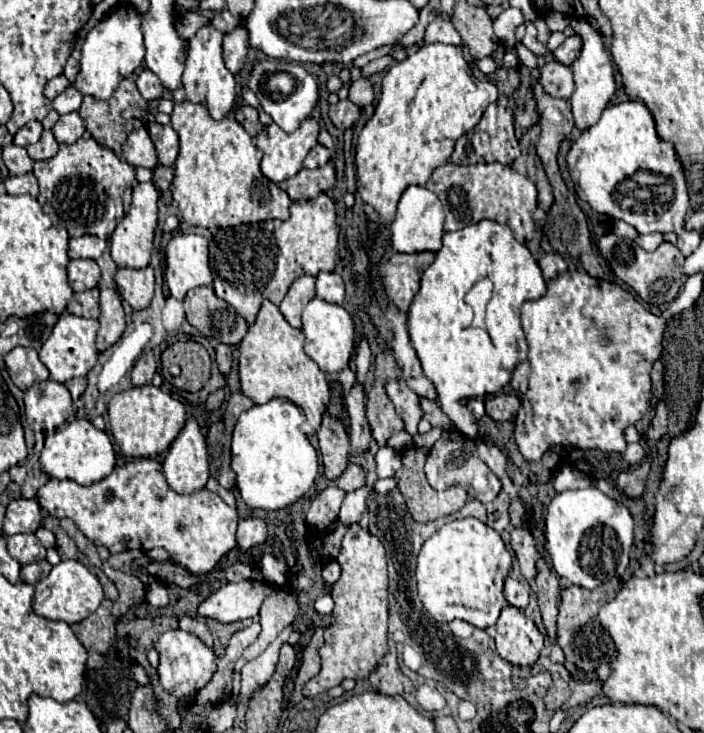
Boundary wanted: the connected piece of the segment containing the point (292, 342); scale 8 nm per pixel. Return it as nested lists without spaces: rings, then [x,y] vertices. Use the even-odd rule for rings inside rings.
[[[263,300],[255,322],[247,328],[245,338],[237,346],[239,380],[241,380],[241,392],[255,404],[265,404],[271,398],[283,396],[301,406],[307,416],[301,430],[309,436],[319,430],[321,416],[329,404],[329,384],[319,366],[305,354],[303,344],[305,334],[299,328],[289,326],[273,302]]]

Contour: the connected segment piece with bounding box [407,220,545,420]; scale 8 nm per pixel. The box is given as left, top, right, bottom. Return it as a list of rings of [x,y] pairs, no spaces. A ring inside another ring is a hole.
[[[481,220],[477,224],[465,226],[463,230],[443,234],[443,248],[437,252],[435,262],[421,276],[421,288],[407,312],[407,326],[423,372],[435,384],[441,410],[451,420],[455,420],[455,402],[461,402],[463,398],[495,394],[511,380],[515,366],[527,358],[525,336],[517,318],[521,302],[537,300],[543,294],[545,280],[537,262],[527,246],[515,240],[507,226],[493,220]],[[487,276],[499,290],[513,288],[513,342],[483,344],[483,330],[471,328],[473,312],[465,304],[465,294],[475,286],[475,282]]]

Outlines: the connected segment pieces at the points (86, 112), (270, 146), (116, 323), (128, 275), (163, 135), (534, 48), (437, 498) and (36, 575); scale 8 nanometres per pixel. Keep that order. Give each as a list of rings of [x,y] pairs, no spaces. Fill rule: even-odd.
[[[123,78],[117,86],[117,90],[113,92],[113,96],[105,102],[93,98],[93,96],[85,96],[83,104],[79,108],[79,114],[85,122],[85,128],[93,134],[93,138],[101,144],[111,148],[117,156],[121,156],[121,144],[125,142],[125,138],[139,126],[145,126],[147,122],[147,102],[143,100],[143,96],[139,94],[135,82],[131,78]]]
[[[305,118],[293,134],[283,132],[277,124],[265,126],[263,132],[257,136],[257,148],[263,152],[263,160],[261,160],[263,176],[275,184],[295,176],[303,168],[303,158],[307,156],[307,152],[317,144],[317,136],[319,136],[319,124],[313,118]]]
[[[101,288],[99,304],[101,304],[101,314],[97,330],[97,350],[103,352],[121,338],[125,330],[125,312],[119,294],[111,288]]]
[[[147,266],[143,270],[119,268],[115,282],[117,282],[117,290],[119,290],[121,298],[133,310],[145,310],[151,304],[153,288],[155,288],[155,278],[153,278],[151,266]]]
[[[157,122],[149,124],[149,136],[155,144],[159,164],[163,166],[173,166],[179,154],[179,136],[171,126],[161,126]]]
[[[525,22],[525,38],[521,40],[531,52],[535,52],[537,56],[541,56],[545,52],[545,46],[535,38],[535,24],[533,22]]]
[[[415,446],[407,448],[407,450],[403,452],[403,468],[399,470],[399,474],[395,474],[397,488],[399,488],[399,492],[403,494],[405,504],[407,504],[407,508],[409,508],[409,512],[411,512],[411,516],[413,516],[415,522],[431,522],[431,520],[435,520],[435,518],[439,518],[439,516],[453,514],[453,512],[457,512],[459,508],[463,508],[463,504],[467,502],[467,492],[465,492],[463,488],[459,488],[459,486],[447,488],[447,490],[443,490],[443,492],[437,492],[437,490],[433,490],[433,488],[429,486],[429,482],[427,482],[427,478],[425,478],[425,472],[423,472],[425,458],[427,458],[427,456],[425,456],[419,448],[415,448]]]
[[[27,564],[21,568],[21,580],[27,584],[37,584],[37,580],[41,578],[41,568],[37,564]]]

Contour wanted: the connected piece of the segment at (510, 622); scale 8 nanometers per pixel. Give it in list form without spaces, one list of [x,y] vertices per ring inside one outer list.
[[[505,606],[497,620],[497,652],[515,666],[533,666],[543,650],[543,634],[519,608]]]

